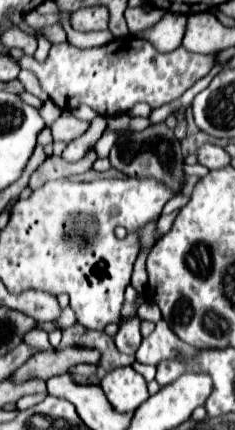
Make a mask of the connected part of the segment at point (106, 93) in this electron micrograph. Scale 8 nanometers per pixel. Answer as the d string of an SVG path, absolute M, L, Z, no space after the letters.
M126 36L90 50L78 50L68 42L52 44L44 62L38 62L28 54L16 62L22 70L30 70L38 78L40 88L60 110L72 110L74 100L74 108L86 104L98 114L114 116L128 112L136 102L146 102L152 108L158 108L180 98L198 78L212 70L214 56L194 54L182 46L170 54L160 54L150 42Z

